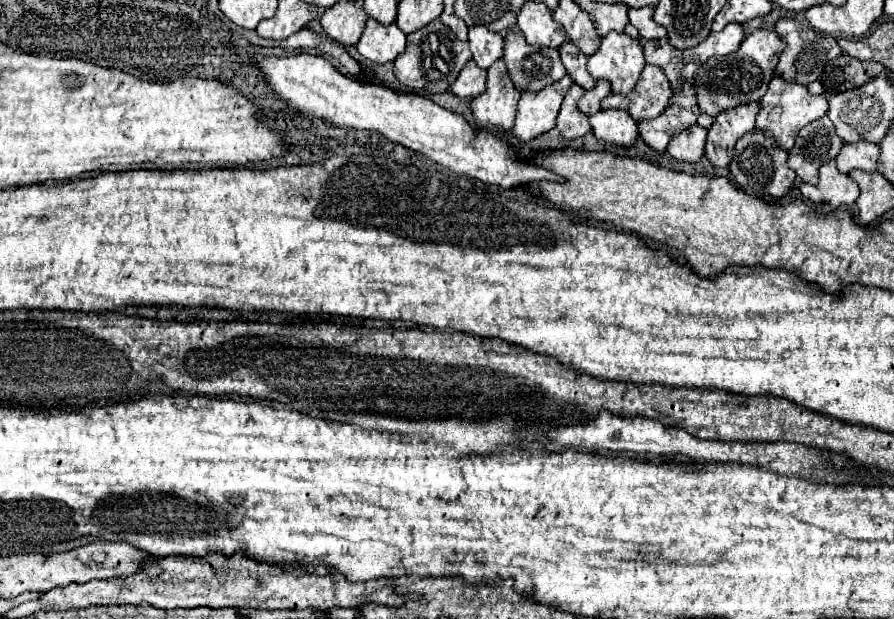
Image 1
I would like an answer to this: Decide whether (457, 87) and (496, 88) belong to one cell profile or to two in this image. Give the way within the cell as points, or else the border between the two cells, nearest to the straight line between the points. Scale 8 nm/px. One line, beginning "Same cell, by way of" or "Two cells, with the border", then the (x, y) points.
Two cells, with the border (471, 101), (474, 98), (476, 98), (476, 96), (479, 96), (486, 89), (487, 69)

